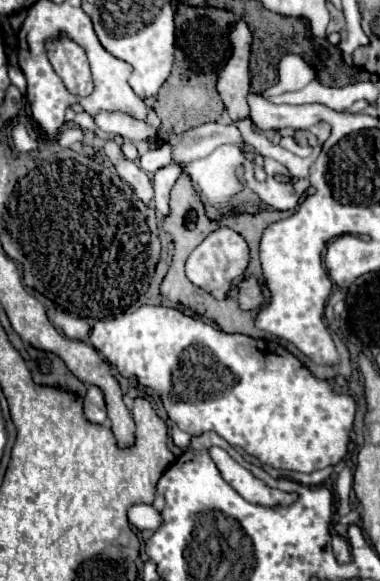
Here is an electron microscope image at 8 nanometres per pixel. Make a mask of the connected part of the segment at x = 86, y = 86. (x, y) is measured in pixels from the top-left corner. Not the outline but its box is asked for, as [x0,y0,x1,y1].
[48,37,92,97]

